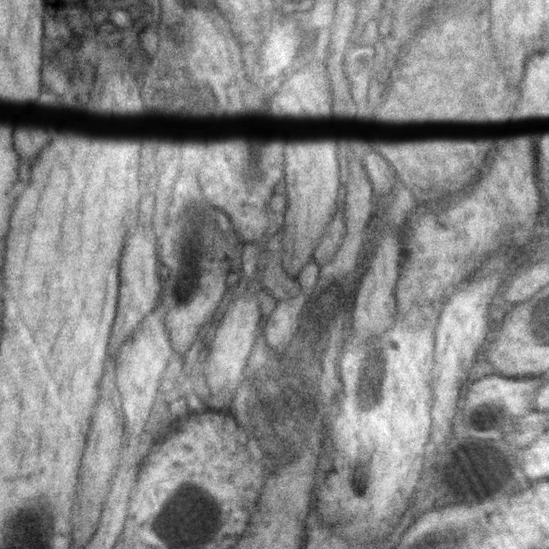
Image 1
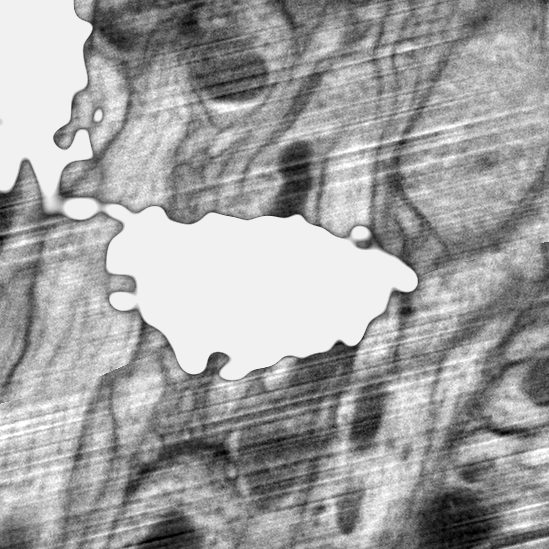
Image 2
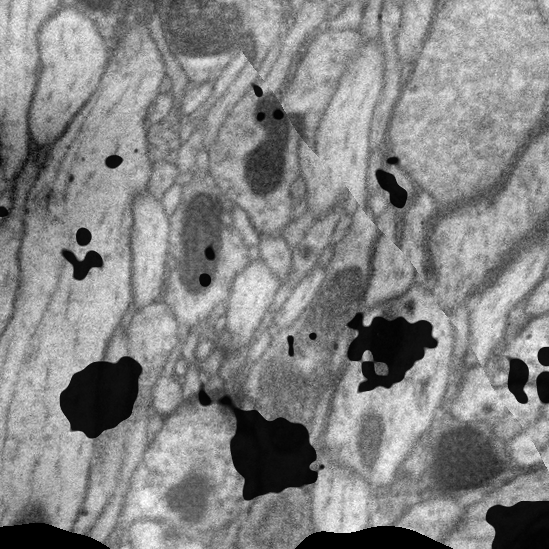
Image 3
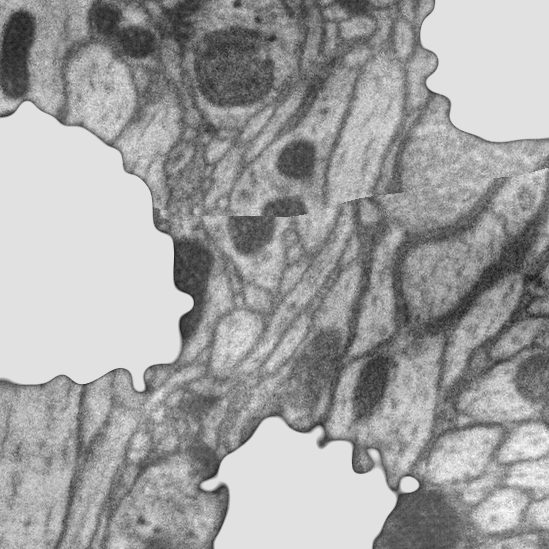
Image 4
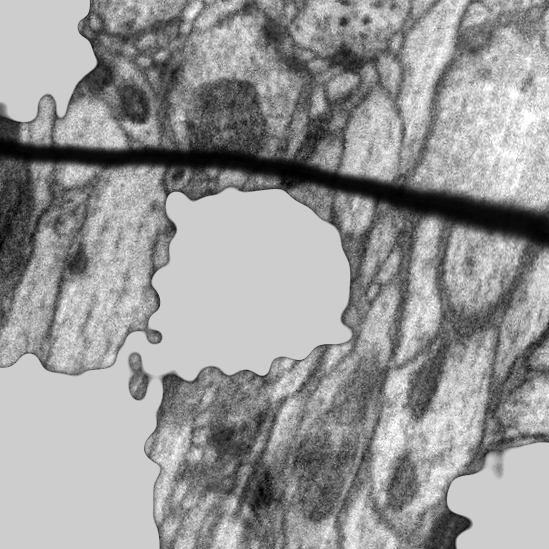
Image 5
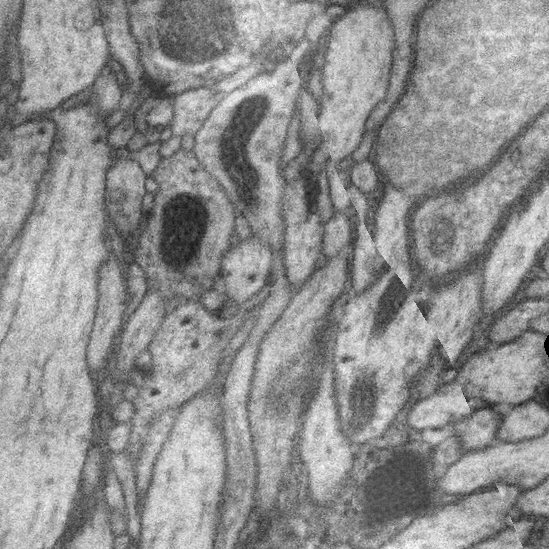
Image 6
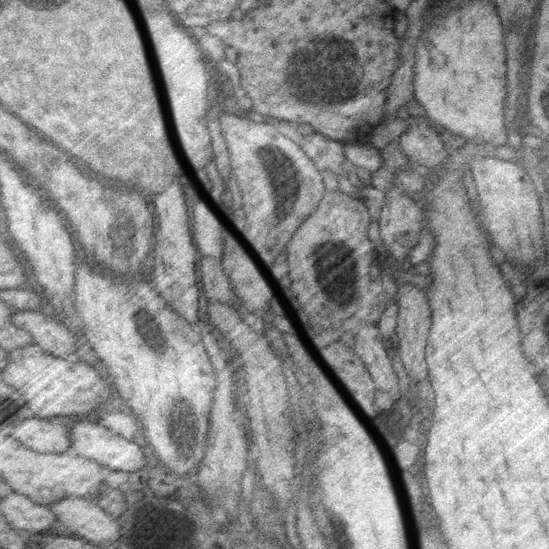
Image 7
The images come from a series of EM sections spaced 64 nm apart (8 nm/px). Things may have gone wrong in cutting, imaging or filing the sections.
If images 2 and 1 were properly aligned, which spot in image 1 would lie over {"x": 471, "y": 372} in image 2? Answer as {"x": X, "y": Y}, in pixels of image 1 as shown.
{"x": 473, "y": 316}

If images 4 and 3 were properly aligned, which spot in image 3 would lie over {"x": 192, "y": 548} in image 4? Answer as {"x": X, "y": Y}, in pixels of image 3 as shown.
{"x": 219, "y": 497}

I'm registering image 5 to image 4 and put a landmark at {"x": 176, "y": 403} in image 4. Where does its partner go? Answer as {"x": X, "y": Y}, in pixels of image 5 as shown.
{"x": 225, "y": 427}

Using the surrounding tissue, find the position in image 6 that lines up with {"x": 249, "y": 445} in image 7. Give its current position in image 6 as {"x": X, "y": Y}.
{"x": 300, "y": 408}

